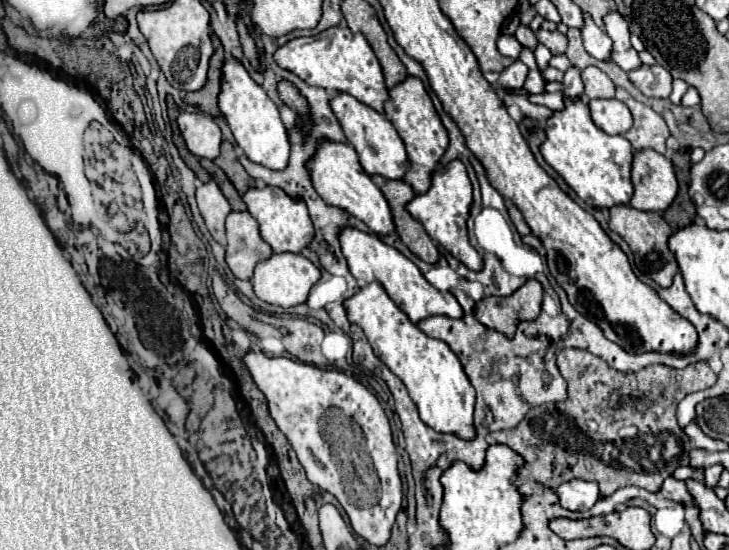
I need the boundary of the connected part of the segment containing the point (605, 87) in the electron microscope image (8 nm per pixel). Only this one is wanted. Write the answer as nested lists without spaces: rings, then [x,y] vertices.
[[[589,65],[587,69],[581,71],[581,79],[585,85],[585,97],[589,99],[611,99],[615,95],[615,85],[613,81],[599,69]]]

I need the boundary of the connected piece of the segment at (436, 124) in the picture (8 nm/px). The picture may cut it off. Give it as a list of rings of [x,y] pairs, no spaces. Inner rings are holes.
[[[407,77],[403,83],[397,83],[393,89],[389,89],[389,99],[385,101],[385,117],[393,123],[395,131],[405,143],[407,149],[407,159],[409,159],[409,169],[403,177],[405,183],[413,187],[415,193],[427,191],[431,185],[431,171],[439,163],[443,151],[447,149],[447,131],[431,103],[431,97],[427,95],[421,79],[417,77]]]

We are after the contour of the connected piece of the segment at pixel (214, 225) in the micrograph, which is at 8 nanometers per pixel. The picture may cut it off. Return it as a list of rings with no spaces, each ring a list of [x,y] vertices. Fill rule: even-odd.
[[[215,181],[203,183],[197,189],[197,205],[213,239],[225,245],[225,217],[231,213],[231,207]]]

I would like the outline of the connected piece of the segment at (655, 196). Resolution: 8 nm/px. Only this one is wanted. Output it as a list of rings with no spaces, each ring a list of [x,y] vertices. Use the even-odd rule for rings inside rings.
[[[651,149],[633,153],[631,183],[633,197],[629,201],[629,207],[633,209],[661,213],[677,195],[677,179],[671,159]]]

